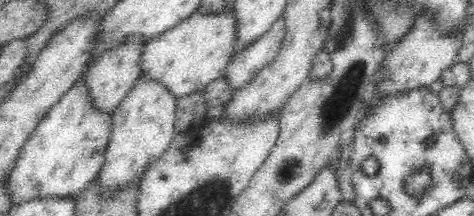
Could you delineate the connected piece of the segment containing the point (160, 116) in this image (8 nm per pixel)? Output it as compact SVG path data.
M144 69L124 99L113 108L114 121L112 143L108 159L99 173L103 185L124 185L129 178L136 177L148 161L156 161L168 148L175 135L175 107L177 97L172 90L150 69Z

